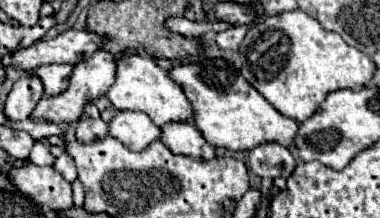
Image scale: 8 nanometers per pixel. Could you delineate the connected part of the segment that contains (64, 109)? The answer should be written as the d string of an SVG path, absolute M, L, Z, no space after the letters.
M105 50L95 52L91 58L79 62L73 68L73 78L71 78L69 90L65 94L59 94L59 96L43 98L37 104L37 108L33 110L33 118L43 118L43 120L49 120L49 122L77 122L83 116L83 106L89 100L95 102L99 96L103 96L105 90L113 84L113 78L115 78L115 58L113 58L113 54L109 54Z

